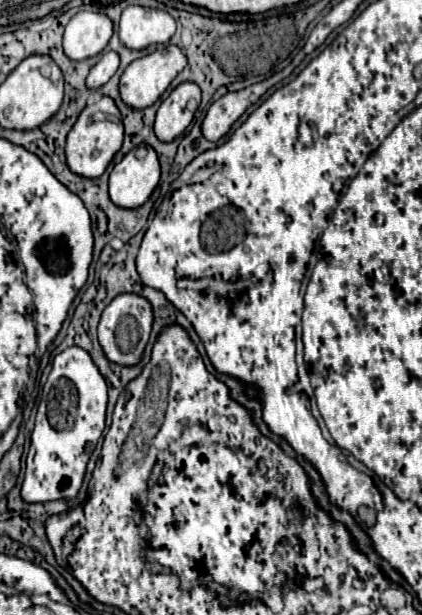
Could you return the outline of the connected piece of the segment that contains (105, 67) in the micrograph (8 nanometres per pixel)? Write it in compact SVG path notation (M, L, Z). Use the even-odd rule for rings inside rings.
M115 51L103 53L101 61L91 69L91 73L87 77L87 85L89 87L101 87L103 83L107 83L115 75L115 71L119 69L119 61L121 61L119 53L115 53Z

